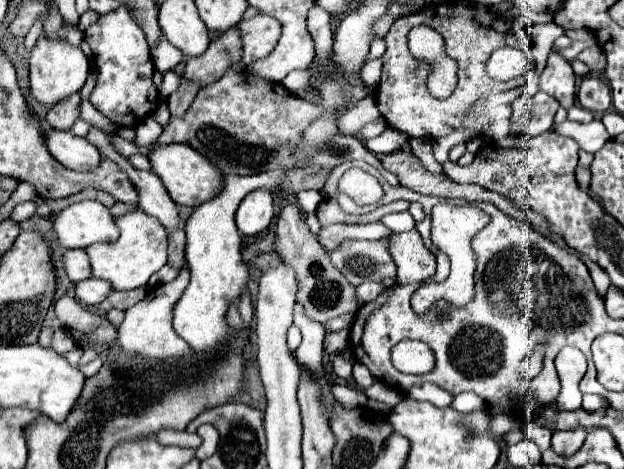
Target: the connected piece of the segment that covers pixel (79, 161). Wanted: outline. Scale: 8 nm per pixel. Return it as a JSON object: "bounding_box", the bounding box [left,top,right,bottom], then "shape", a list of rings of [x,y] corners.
{"bounding_box":[48,131,100,171],"shape":[[[48,131],[48,149],[54,159],[74,171],[94,171],[100,165],[100,151],[86,139],[76,137],[70,131]]]}

